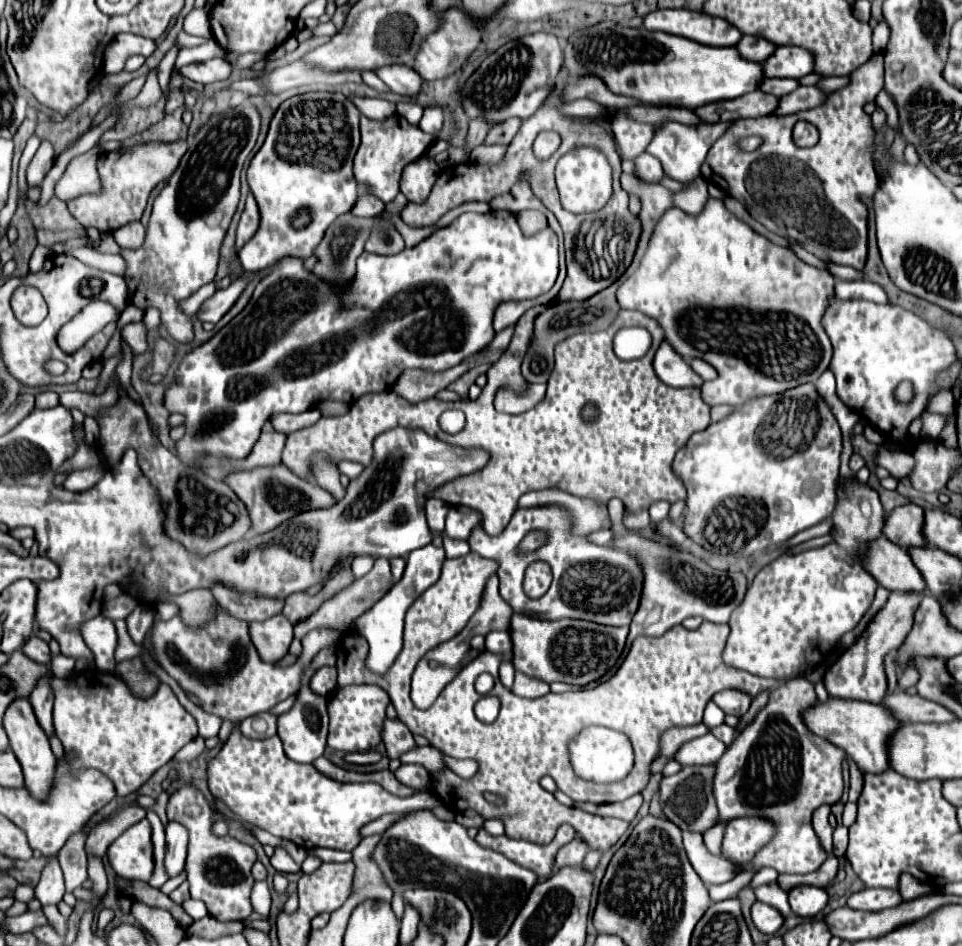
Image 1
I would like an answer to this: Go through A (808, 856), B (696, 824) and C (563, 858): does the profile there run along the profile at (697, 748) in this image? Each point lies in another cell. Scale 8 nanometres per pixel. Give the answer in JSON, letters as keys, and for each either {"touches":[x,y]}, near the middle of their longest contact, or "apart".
{"A":{"touches":[721,755]},"B":{"touches":[698,766]},"C":"apart"}

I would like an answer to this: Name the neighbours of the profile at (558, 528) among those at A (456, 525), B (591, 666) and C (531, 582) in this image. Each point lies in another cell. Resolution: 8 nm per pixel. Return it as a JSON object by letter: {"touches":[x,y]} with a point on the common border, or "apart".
{"A":{"touches":[471,530]},"B":{"touches":[571,618]},"C":{"touches":[525,575]}}

